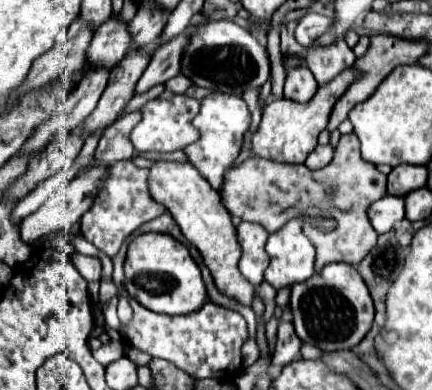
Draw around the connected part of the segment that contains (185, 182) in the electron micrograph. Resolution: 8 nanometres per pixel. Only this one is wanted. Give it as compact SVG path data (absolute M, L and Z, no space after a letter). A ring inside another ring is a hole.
M156 160L148 168L148 190L150 196L164 204L176 224L180 226L182 234L190 244L194 244L206 266L210 268L216 286L236 298L238 302L250 306L254 288L248 284L248 280L242 280L238 272L238 260L240 260L240 246L236 240L236 228L230 222L230 214L224 208L220 196L214 192L214 188L208 184L208 180L198 172L196 166L190 162L172 162L172 160Z

